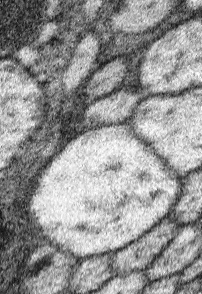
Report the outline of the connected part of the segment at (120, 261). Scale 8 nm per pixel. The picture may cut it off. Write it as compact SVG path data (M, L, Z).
M173 216L165 218L141 240L133 242L130 247L116 253L115 274L122 275L125 272L150 269L164 250L170 246L181 228L181 224Z

